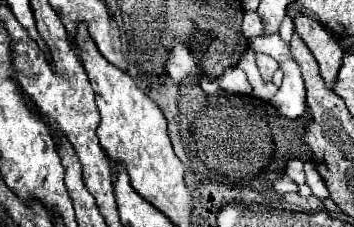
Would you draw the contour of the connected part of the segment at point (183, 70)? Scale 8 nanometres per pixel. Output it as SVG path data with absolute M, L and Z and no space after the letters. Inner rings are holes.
M182 41L172 43L172 53L166 61L166 71L174 81L184 81L186 77L196 77L196 63Z

